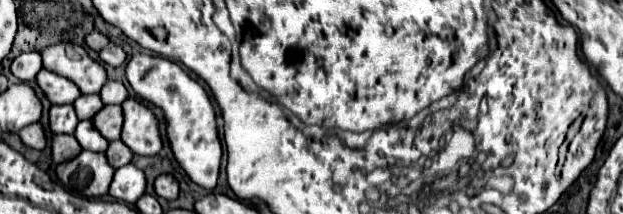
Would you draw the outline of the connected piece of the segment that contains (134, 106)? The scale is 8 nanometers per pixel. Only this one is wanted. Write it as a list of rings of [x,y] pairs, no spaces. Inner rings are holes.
[[[127,98],[123,102],[123,132],[121,140],[133,154],[139,156],[155,156],[161,150],[161,136],[159,136],[159,126],[157,118],[153,112],[139,104],[133,98]]]

